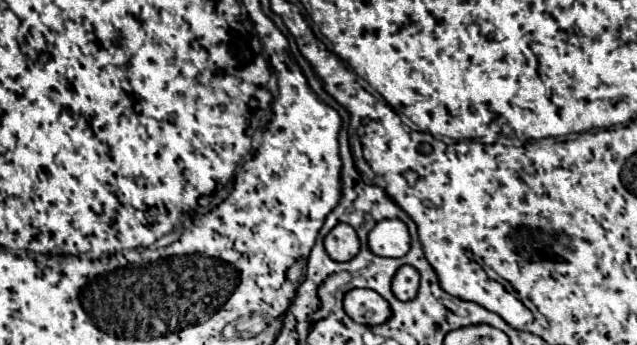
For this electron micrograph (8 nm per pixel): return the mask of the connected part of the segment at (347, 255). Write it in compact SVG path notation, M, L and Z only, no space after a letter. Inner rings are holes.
M338 223L326 237L324 247L330 259L350 261L360 251L360 239L348 223Z

